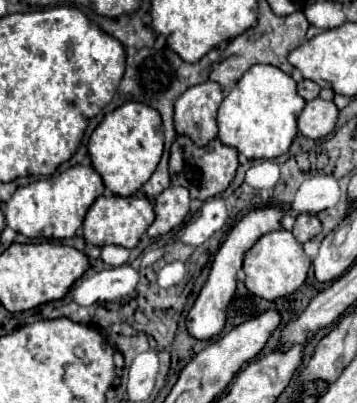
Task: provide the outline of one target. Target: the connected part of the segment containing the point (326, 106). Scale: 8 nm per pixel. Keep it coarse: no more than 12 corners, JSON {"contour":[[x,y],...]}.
{"contour":[[334,101],[306,103],[298,129],[310,139],[330,135],[338,121]]}

